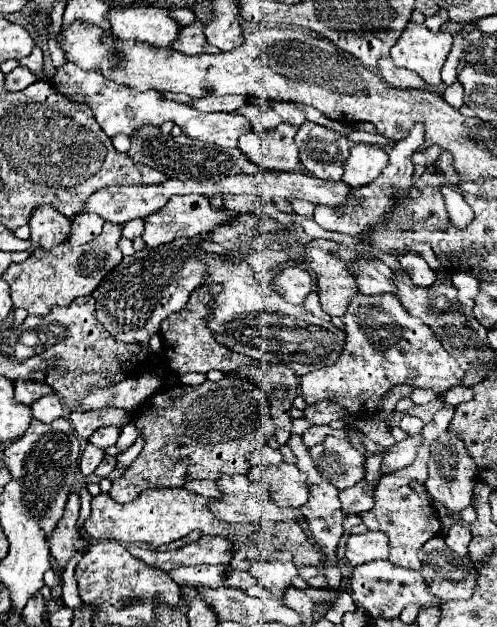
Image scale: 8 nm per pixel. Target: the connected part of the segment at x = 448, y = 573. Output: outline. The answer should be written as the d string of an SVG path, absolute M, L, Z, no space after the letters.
M434 536L424 544L418 554L422 560L422 578L430 584L438 598L448 600L468 600L474 594L478 574L468 558L458 556L446 548L440 536Z

